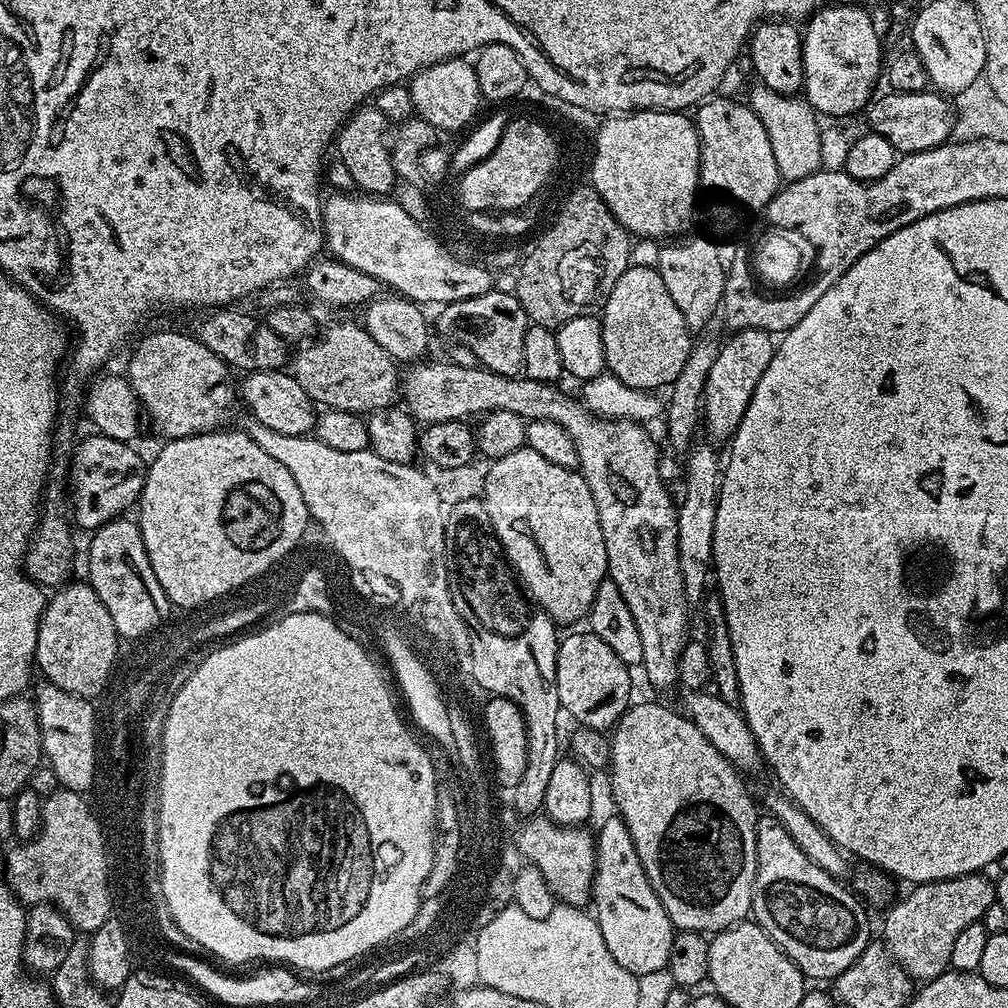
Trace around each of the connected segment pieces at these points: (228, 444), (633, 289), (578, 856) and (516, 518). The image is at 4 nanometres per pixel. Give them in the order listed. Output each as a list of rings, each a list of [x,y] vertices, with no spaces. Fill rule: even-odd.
[[[228,430],[203,432],[197,436],[187,436],[186,438],[167,441],[163,445],[165,448],[153,458],[152,464],[150,460],[147,465],[144,488],[140,491],[138,523],[142,534],[142,542],[146,546],[146,554],[150,558],[150,566],[154,566],[154,574],[158,574],[158,582],[168,596],[169,601],[175,607],[177,604],[180,608],[188,608],[184,610],[199,609],[196,608],[199,604],[208,606],[211,597],[216,597],[217,593],[232,588],[232,585],[239,585],[247,577],[253,576],[253,573],[258,573],[261,569],[269,567],[271,559],[275,556],[282,559],[286,553],[290,552],[300,542],[300,527],[303,525],[305,516],[304,507],[300,503],[302,490],[298,490],[298,482],[294,482],[290,470],[286,470],[286,466],[282,466],[282,462],[270,458],[270,454],[266,454],[266,450],[262,450],[262,446],[258,446],[258,442],[251,440],[245,432],[241,430],[224,431]]]
[[[633,263],[614,282],[614,290],[610,290],[608,300],[602,309],[600,321],[602,342],[605,343],[605,365],[607,371],[617,376],[626,386],[645,390],[667,389],[682,373],[682,368],[690,356],[693,333],[690,331],[686,318],[682,318],[682,310],[670,298],[670,290],[666,290],[666,282],[662,282],[660,273],[655,267]]]
[[[543,814],[523,821],[516,844],[527,863],[542,872],[557,901],[573,906],[584,906],[593,899],[596,879],[596,842],[591,831],[584,826],[555,824]]]
[[[527,446],[493,459],[491,463],[482,493],[482,512],[485,517],[488,515],[492,523],[491,531],[500,541],[501,548],[511,553],[511,559],[517,567],[524,567],[525,575],[521,575],[520,580],[527,595],[557,625],[572,624],[579,616],[580,619],[587,617],[594,602],[594,594],[608,574],[606,542],[602,538],[598,506],[594,502],[594,494],[590,494],[590,486],[586,486],[576,468],[554,466],[554,462],[542,458],[538,450]]]

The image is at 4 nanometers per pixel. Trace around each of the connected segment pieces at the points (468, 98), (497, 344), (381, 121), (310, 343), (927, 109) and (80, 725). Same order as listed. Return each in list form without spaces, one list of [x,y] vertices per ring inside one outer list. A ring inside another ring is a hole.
[[[464,58],[439,61],[429,68],[421,68],[411,77],[410,87],[415,115],[430,122],[430,126],[434,126],[441,133],[456,132],[464,127],[467,129],[477,119],[476,111],[479,110],[480,104],[482,105],[475,67],[466,61],[468,60]]]
[[[493,290],[480,297],[445,304],[439,311],[441,334],[453,336],[455,343],[469,347],[483,367],[503,376],[516,376],[523,369],[522,341],[526,339],[530,321],[516,295]]]
[[[375,106],[357,108],[348,121],[340,125],[334,141],[334,152],[350,170],[355,187],[361,193],[387,197],[393,191],[398,177],[392,165],[390,121],[382,110]]]
[[[359,323],[332,324],[318,336],[301,343],[290,360],[290,375],[302,390],[306,390],[313,404],[325,409],[367,414],[397,403],[402,392],[397,361],[370,338],[363,326]]]
[[[888,90],[885,93],[885,96],[877,95],[868,104],[866,108],[867,127],[879,136],[886,137],[896,147],[897,153],[921,152],[937,148],[940,144],[949,143],[955,114],[953,101],[947,95],[935,90],[923,92],[893,92]]]
[[[47,682],[34,695],[36,713],[42,730],[43,759],[54,770],[60,788],[74,791],[84,788],[92,774],[92,716],[89,707],[83,704],[82,696],[72,696],[66,690]]]

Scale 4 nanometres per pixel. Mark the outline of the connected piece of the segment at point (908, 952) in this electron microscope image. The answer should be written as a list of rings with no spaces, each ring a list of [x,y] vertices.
[[[971,872],[969,876],[959,876],[949,880],[915,885],[902,900],[897,900],[886,910],[884,935],[882,940],[890,955],[901,965],[905,972],[915,981],[927,982],[938,977],[950,966],[950,954],[958,934],[967,926],[979,923],[991,904],[995,903],[995,885],[987,880],[987,875]]]

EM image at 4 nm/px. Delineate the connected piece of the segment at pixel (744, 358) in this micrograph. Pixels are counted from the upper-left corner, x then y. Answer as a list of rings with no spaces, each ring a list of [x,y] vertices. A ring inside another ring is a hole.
[[[742,328],[733,331],[731,335],[728,341],[725,339],[721,343],[705,382],[702,428],[713,436],[713,441],[731,441],[742,422],[742,414],[746,414],[746,406],[750,406],[750,398],[754,398],[754,389],[758,387],[762,374],[766,374],[766,366],[770,366],[770,358],[776,352],[773,333],[757,328]]]

